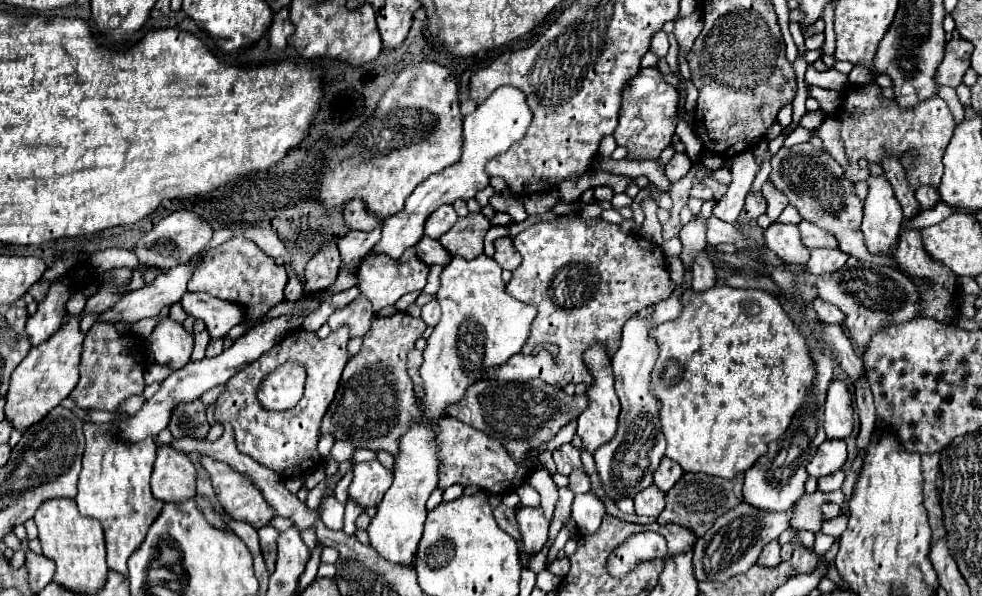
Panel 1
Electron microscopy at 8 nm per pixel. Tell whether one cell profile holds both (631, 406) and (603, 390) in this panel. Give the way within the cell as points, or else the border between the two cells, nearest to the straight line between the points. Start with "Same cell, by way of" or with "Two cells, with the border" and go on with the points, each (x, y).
Two cells, with the border (593, 453), (602, 444), (614, 438), (621, 412), (621, 404), (615, 391), (615, 376), (611, 369), (611, 357)

